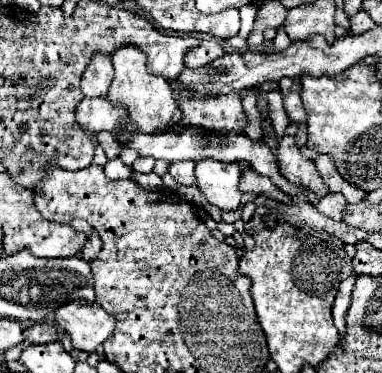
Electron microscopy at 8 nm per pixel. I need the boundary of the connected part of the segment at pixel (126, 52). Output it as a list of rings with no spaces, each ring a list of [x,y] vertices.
[[[125,45],[125,47],[119,47],[111,59],[113,59],[113,69],[115,69],[115,79],[109,87],[107,99],[111,99],[113,105],[123,105],[129,115],[127,127],[117,131],[115,139],[125,141],[133,133],[165,131],[169,125],[177,125],[181,121],[183,115],[177,107],[177,101],[171,95],[171,91],[173,91],[171,85],[167,83],[167,79],[147,73],[147,57],[143,51],[139,51],[133,45]]]

